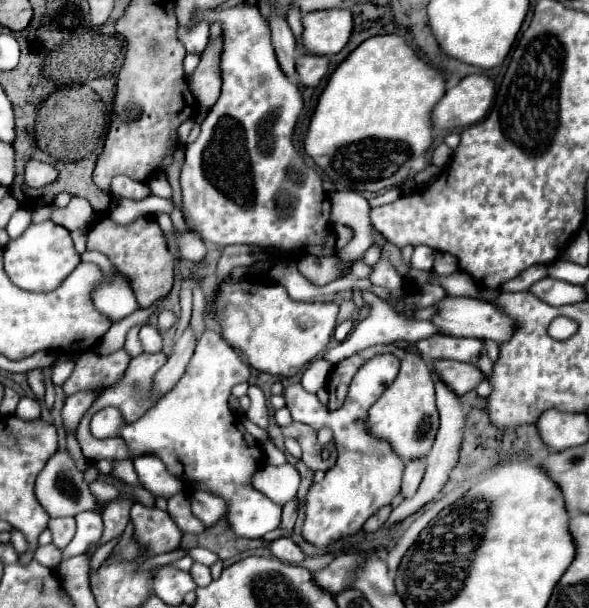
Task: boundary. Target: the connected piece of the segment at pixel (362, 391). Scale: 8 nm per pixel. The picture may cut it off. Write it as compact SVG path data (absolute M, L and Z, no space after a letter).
M375 355L355 373L345 403L335 411L329 411L319 401L319 397L305 391L301 383L291 383L283 391L293 421L305 423L315 431L329 427L333 431L333 441L337 447L337 463L325 473L325 479L321 483L315 483L309 489L305 499L303 537L309 543L329 545L345 535L357 533L379 507L389 505L391 499L399 493L405 461L393 451L389 441L375 437L367 427L367 413L371 405L379 399L385 387L393 383L397 373L399 359L393 355Z

